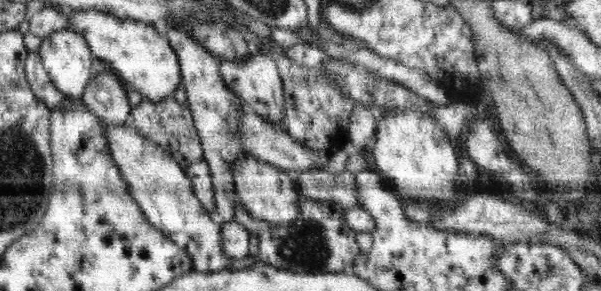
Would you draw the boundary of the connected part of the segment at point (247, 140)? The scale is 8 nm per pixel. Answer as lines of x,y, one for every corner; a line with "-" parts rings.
244,105
242,115
240,115
240,125
238,125
238,132
242,134
244,139
243,149
246,154
274,165
284,171
290,170
317,170
326,167
330,159
330,153
315,151
304,144
300,144
296,139
292,138
290,134
286,133
278,124
262,118
256,114
250,105

